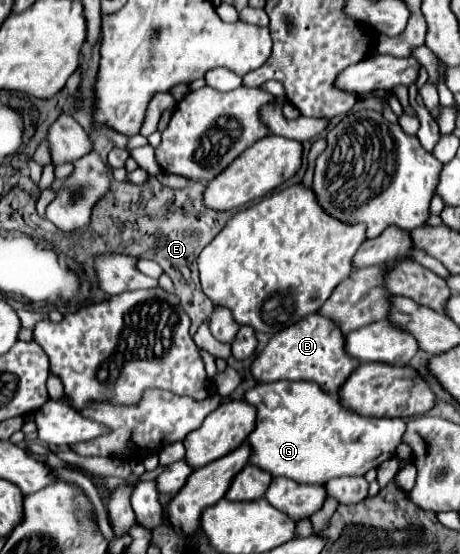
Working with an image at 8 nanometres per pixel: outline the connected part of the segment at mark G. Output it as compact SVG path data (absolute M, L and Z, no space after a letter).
M283 379L267 385L255 385L245 393L245 401L259 411L255 429L247 439L251 445L249 465L259 467L273 477L287 477L307 485L325 485L329 479L363 475L369 469L379 467L383 461L395 457L395 451L401 443L401 435L405 429L403 419L373 419L355 415L353 411L345 409L337 397L333 399L331 395L323 393L319 385L315 385L313 381Z

